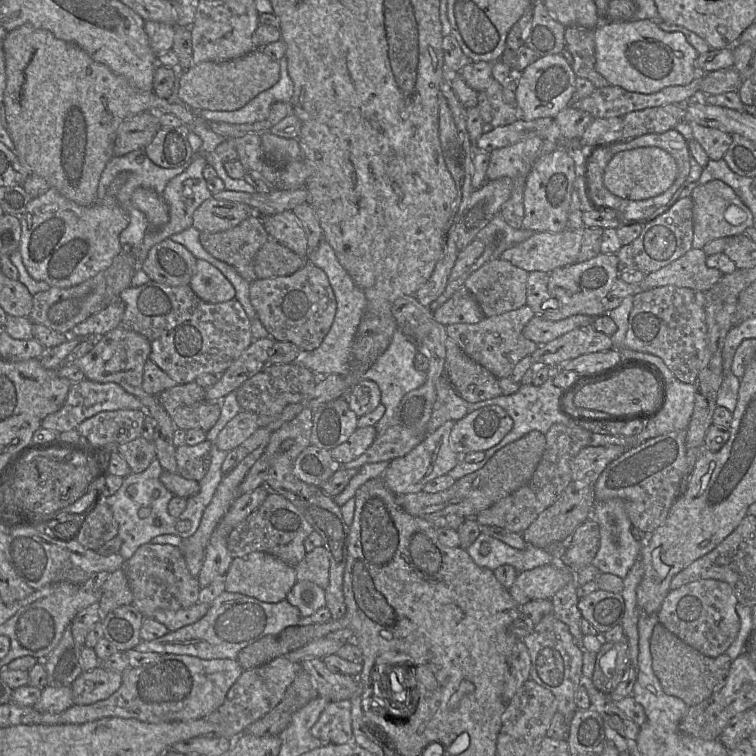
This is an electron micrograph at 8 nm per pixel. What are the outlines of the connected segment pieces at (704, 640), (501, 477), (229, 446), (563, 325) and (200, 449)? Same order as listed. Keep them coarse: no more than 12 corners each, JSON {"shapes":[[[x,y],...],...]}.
{"shapes":[[[723,581],[672,590],[658,620],[708,657],[740,630],[738,600]],[[533,430],[437,493],[397,495],[431,523],[475,518],[531,479],[545,445]],[[242,410],[222,428],[215,444],[229,452],[258,428]],[[534,315],[522,334],[544,345],[576,328],[591,325],[588,315],[551,321]],[[208,440],[176,447],[177,474],[201,481],[210,466]]]}

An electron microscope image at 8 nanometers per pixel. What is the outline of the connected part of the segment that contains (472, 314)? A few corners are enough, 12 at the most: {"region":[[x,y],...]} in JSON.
{"region":[[462,286],[433,312],[446,326],[485,316]]}

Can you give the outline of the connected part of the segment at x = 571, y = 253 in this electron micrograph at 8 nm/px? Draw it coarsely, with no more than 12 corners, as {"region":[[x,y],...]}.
{"region":[[581,231],[536,232],[500,259],[528,273],[576,263]]}

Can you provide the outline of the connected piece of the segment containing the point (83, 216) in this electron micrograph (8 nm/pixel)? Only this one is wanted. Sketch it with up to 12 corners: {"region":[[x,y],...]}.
{"region":[[53,187],[32,198],[19,250],[35,280],[76,286],[122,251],[128,213]]}

